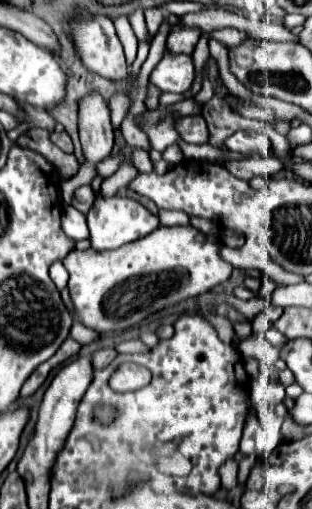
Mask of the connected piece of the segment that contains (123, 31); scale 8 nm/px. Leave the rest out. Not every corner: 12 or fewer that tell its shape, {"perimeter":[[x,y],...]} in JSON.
{"perimeter":[[127,16],[115,18],[117,36],[125,48],[127,64],[137,54],[137,38]]}

